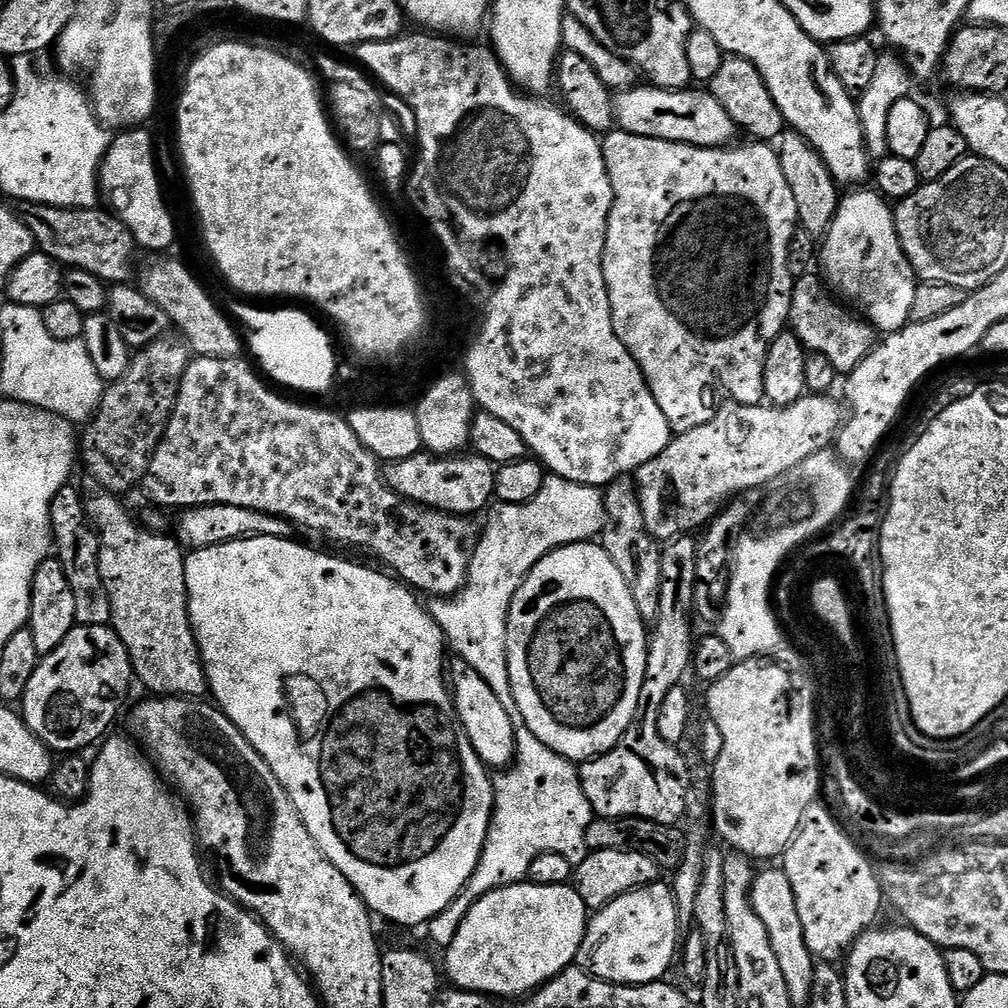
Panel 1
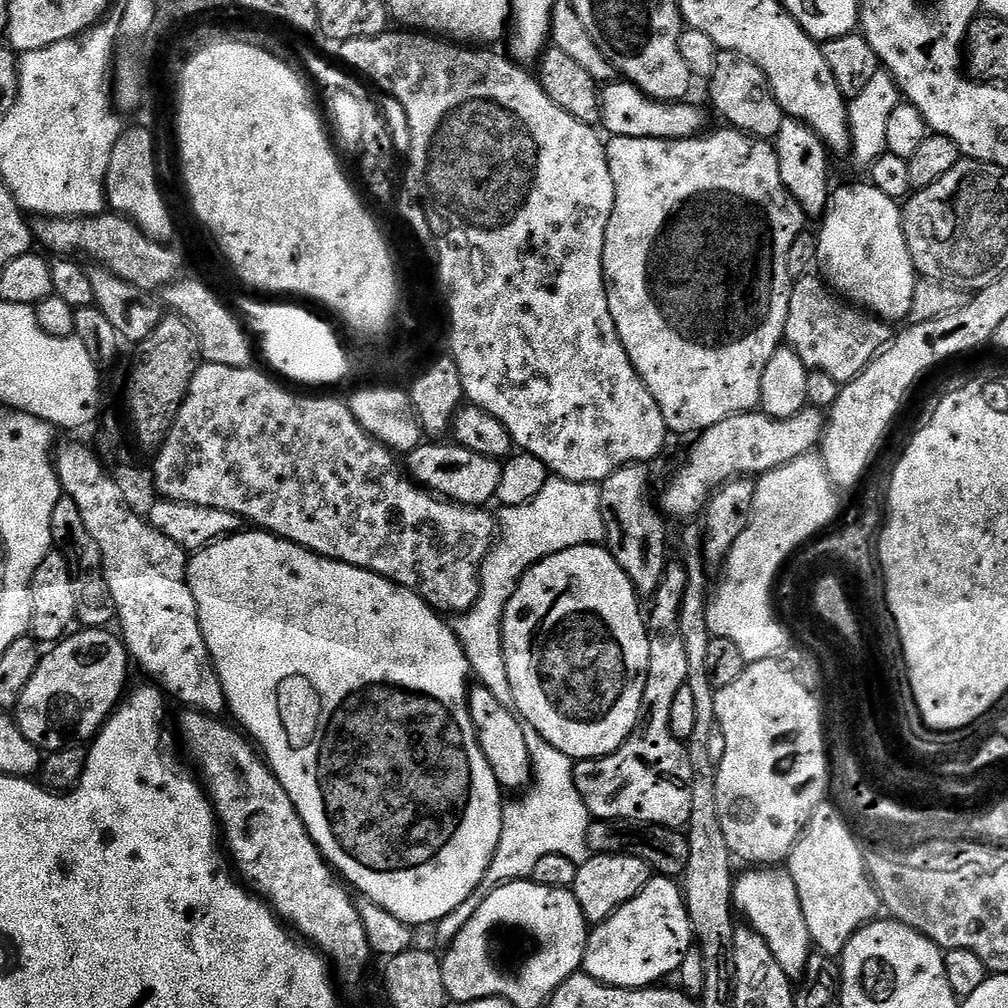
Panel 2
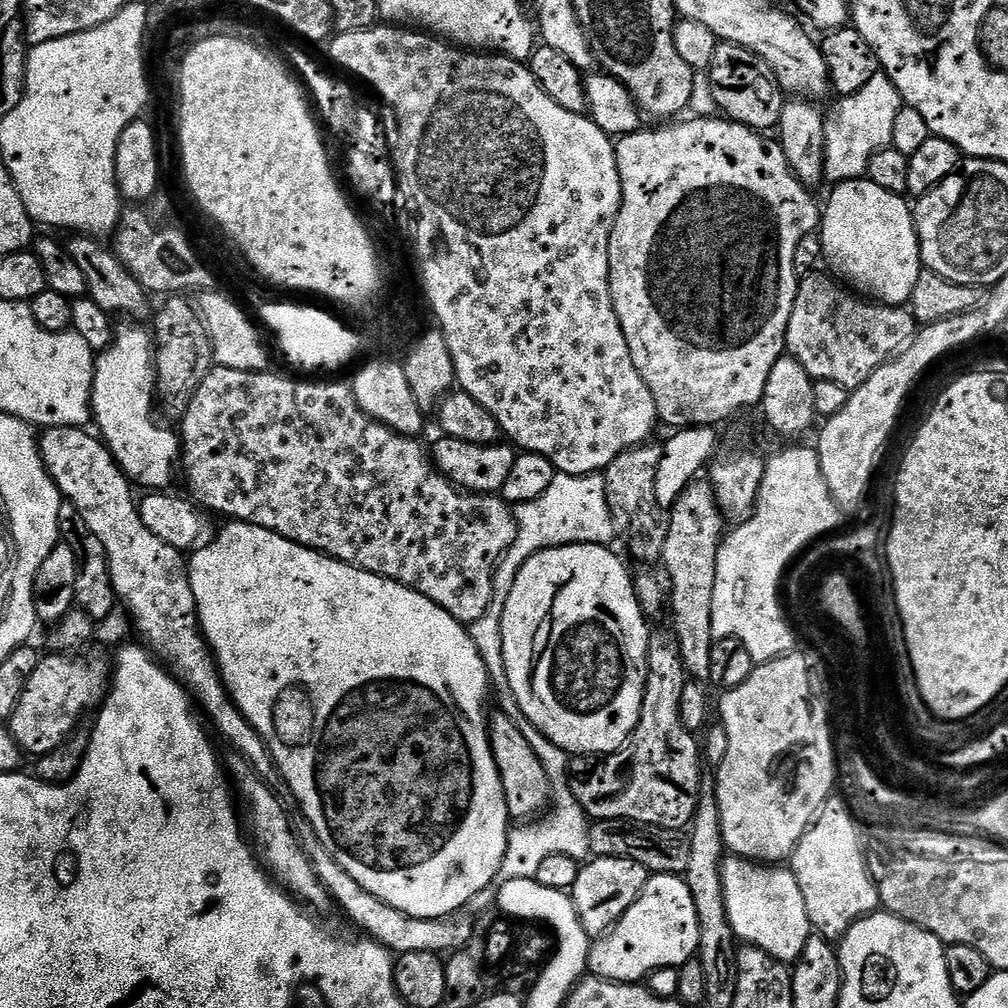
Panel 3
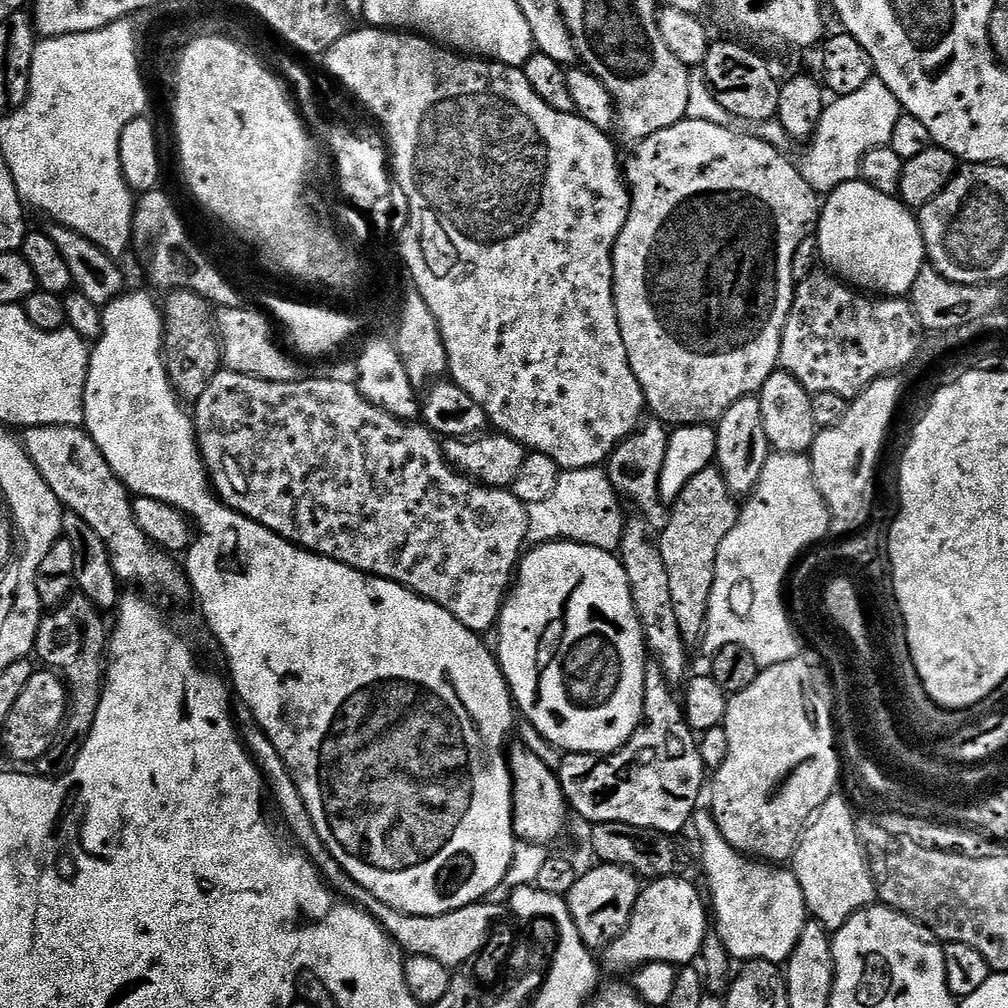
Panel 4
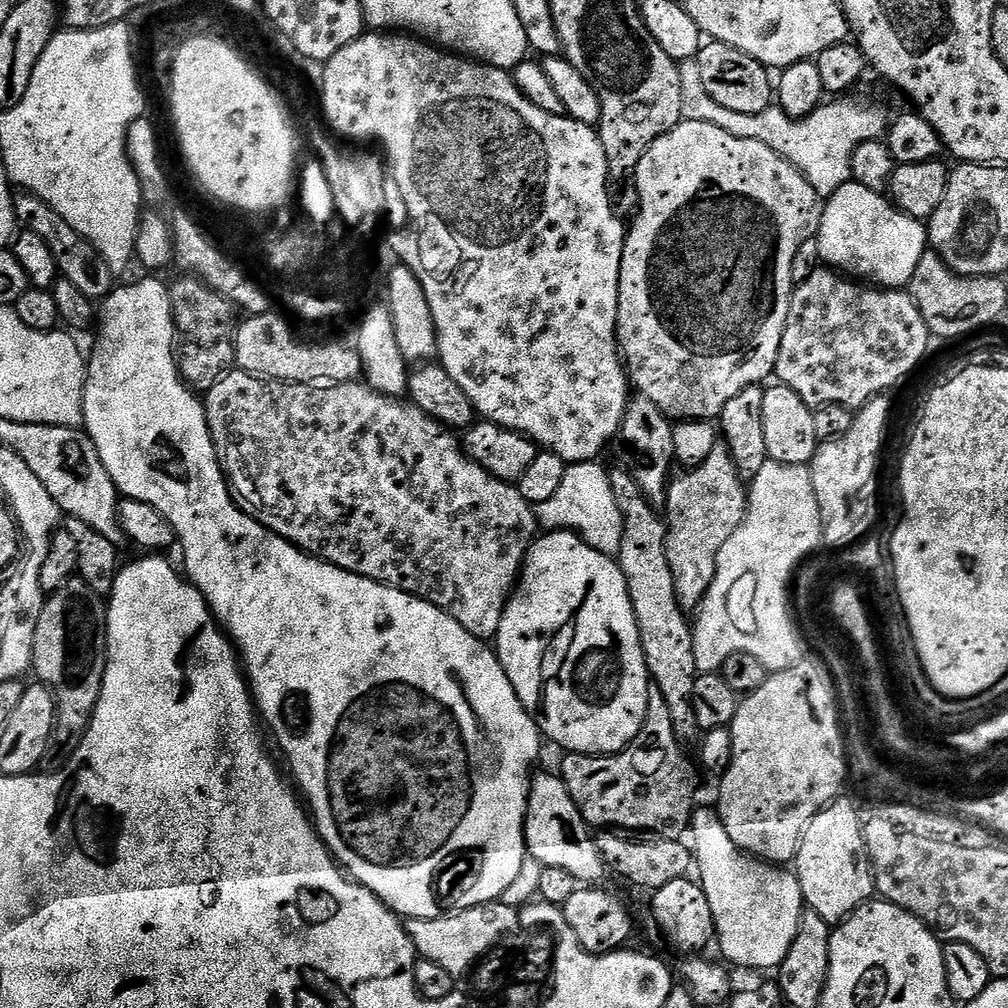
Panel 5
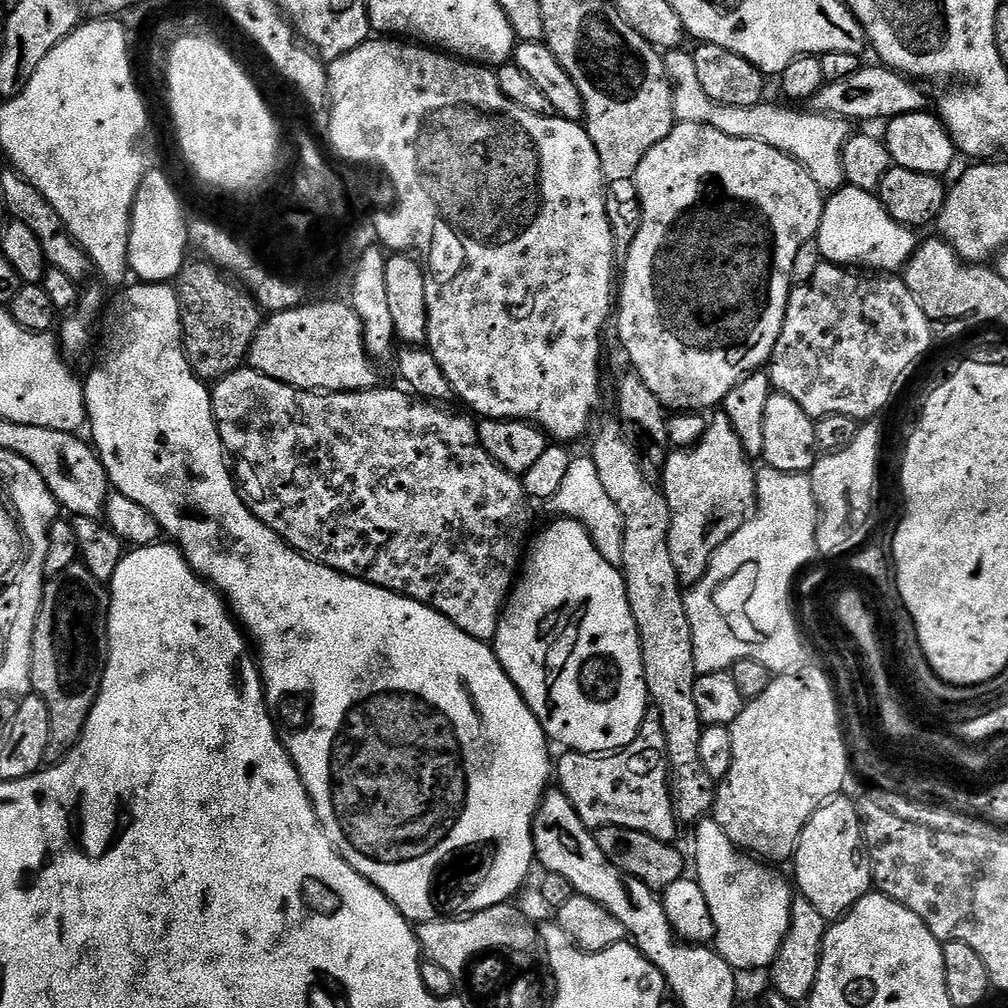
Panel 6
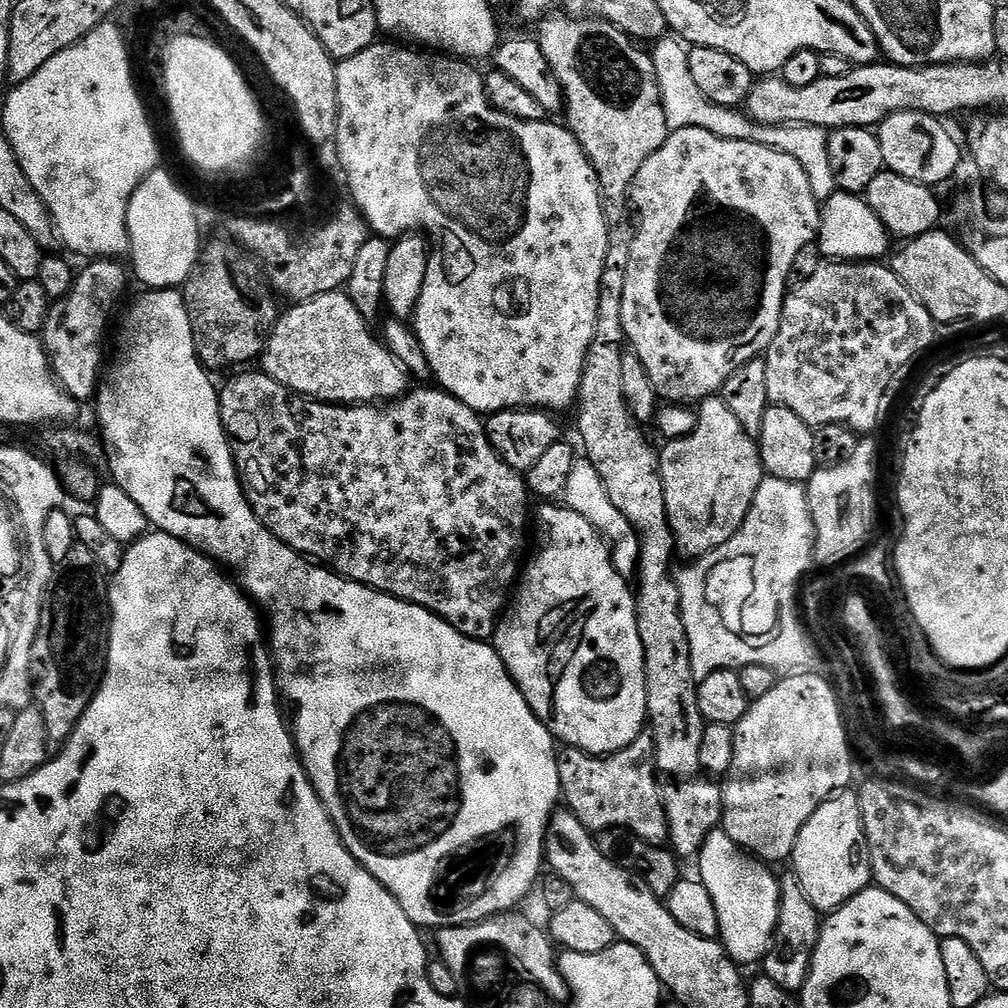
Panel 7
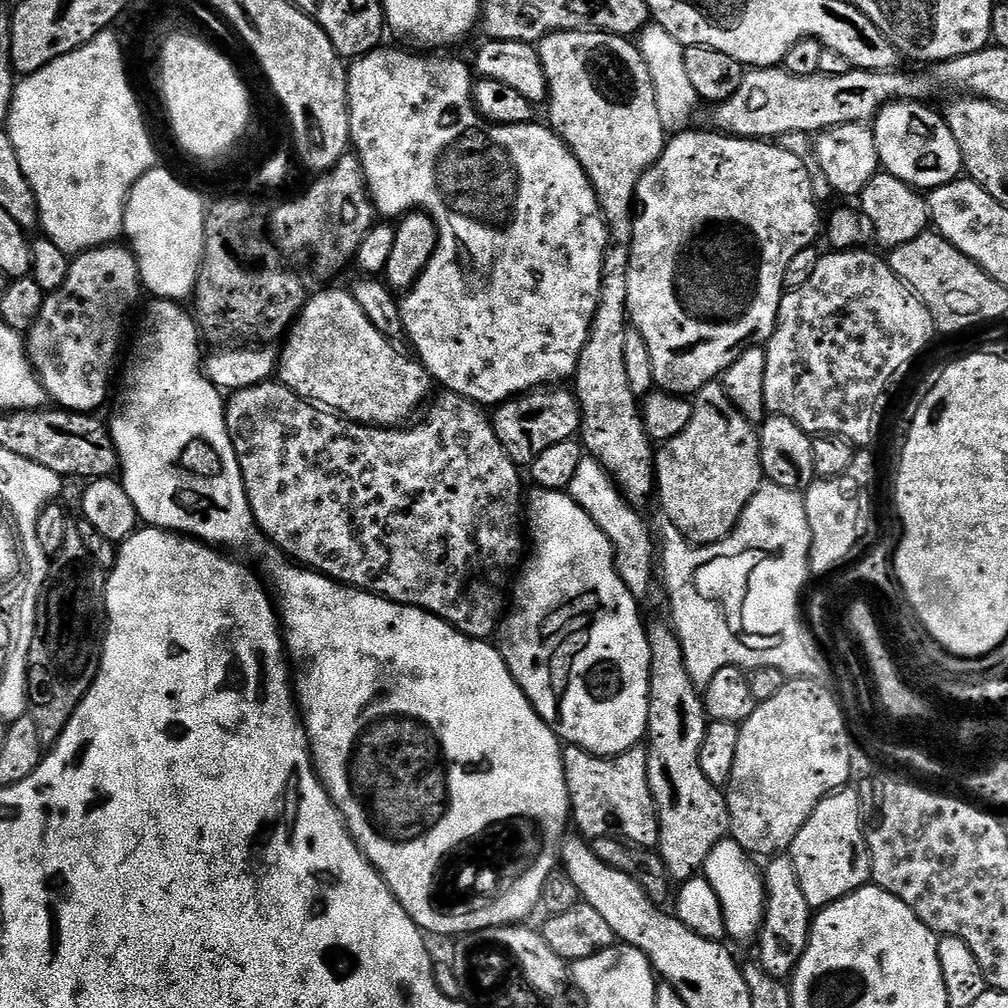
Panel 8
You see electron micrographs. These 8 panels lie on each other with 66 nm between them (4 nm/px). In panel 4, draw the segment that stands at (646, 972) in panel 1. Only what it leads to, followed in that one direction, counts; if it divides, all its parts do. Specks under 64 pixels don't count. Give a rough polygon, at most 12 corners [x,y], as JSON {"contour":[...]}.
{"contour":[[684,876],[645,883],[612,972],[688,966],[710,908]]}

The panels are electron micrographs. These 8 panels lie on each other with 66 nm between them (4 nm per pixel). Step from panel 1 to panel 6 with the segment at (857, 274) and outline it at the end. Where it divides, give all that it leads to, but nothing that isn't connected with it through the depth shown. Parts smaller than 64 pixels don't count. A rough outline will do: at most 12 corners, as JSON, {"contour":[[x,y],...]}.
{"contour":[[879,195],[825,199],[816,240],[829,264],[896,274],[913,229]]}

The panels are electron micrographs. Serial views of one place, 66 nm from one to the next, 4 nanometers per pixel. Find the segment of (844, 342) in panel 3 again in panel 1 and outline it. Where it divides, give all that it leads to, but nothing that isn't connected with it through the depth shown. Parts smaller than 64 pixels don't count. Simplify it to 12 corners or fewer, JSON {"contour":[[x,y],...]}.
{"contour":[[816,274],[793,283],[790,328],[838,374],[853,372],[877,329]]}

